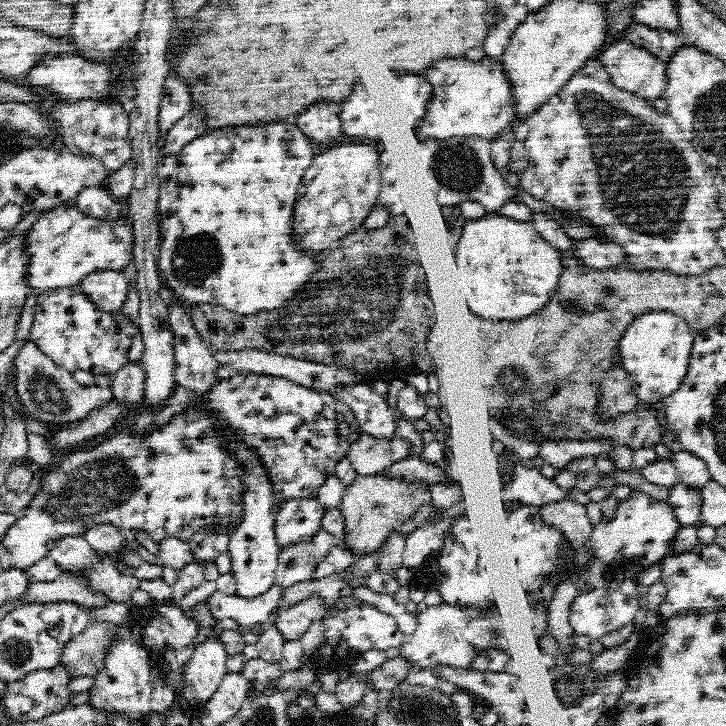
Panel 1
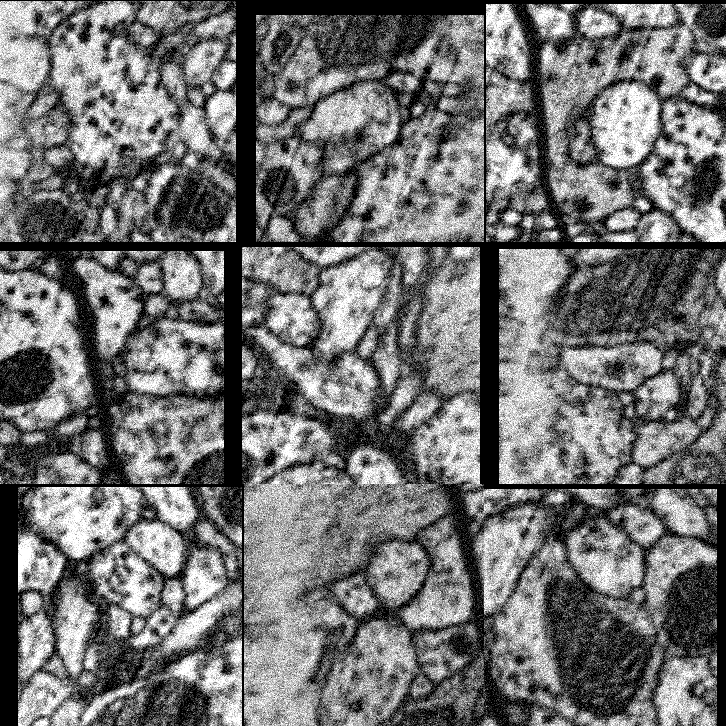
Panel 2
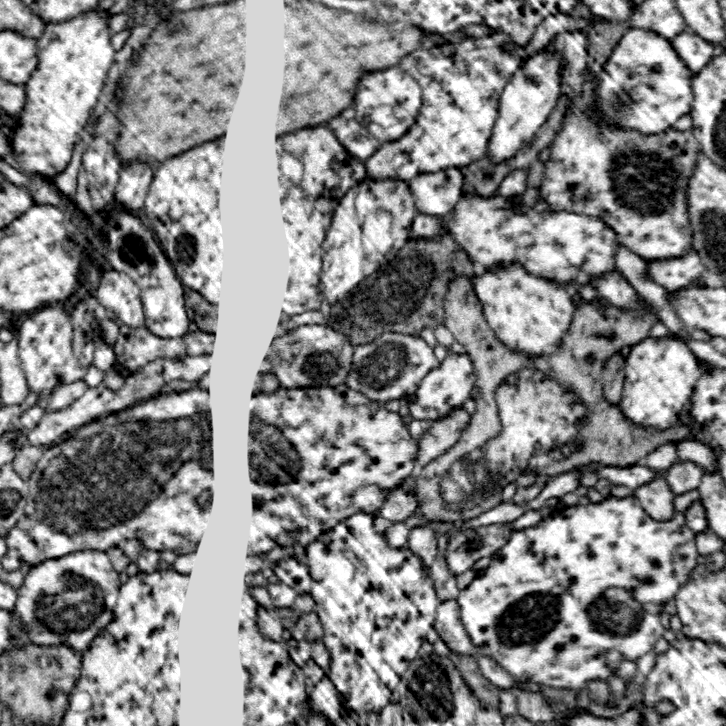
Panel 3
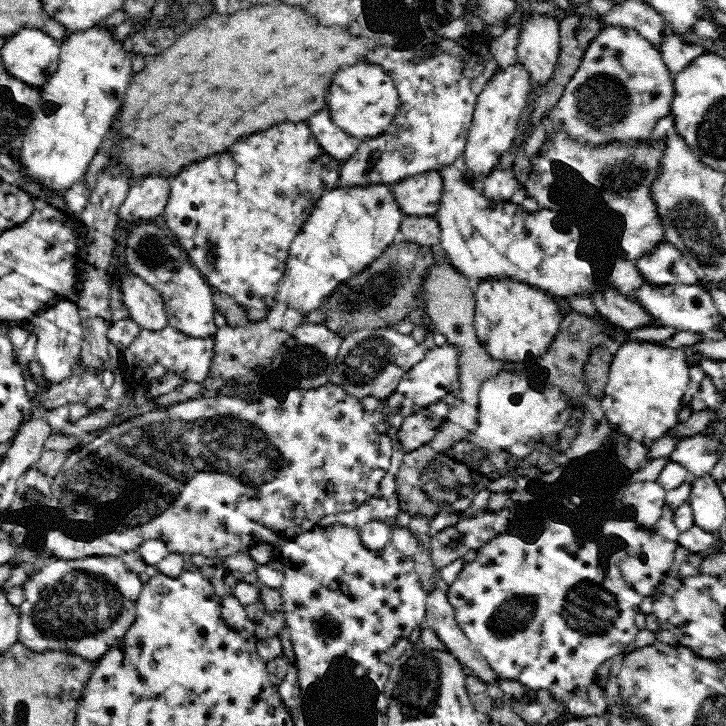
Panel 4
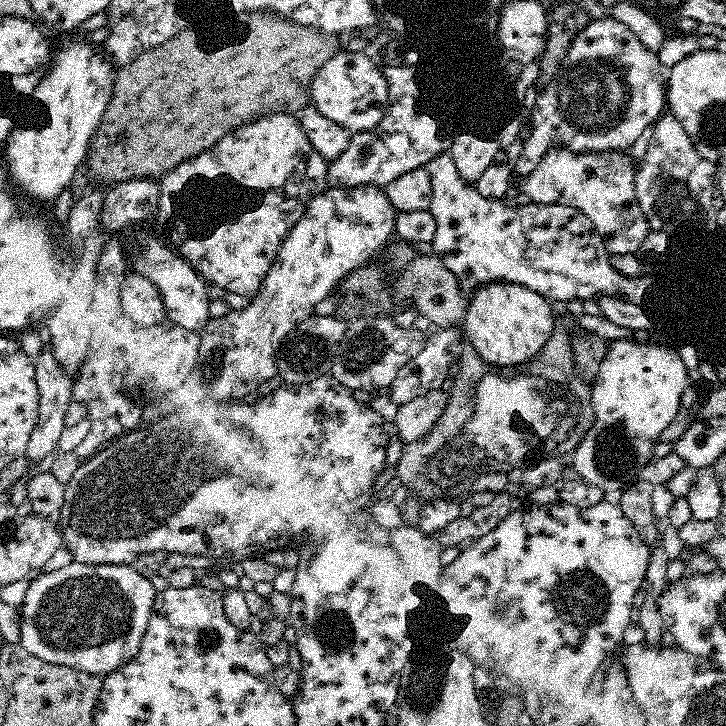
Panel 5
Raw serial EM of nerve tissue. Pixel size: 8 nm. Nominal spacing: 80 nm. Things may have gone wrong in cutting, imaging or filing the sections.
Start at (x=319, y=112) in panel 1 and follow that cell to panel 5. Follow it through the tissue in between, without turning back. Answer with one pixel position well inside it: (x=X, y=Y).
(x=329, y=140)

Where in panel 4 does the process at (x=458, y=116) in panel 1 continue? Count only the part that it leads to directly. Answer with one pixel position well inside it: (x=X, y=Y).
(x=437, y=101)

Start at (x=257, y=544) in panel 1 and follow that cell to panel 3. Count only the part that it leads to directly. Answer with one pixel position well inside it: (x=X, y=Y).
(x=295, y=572)

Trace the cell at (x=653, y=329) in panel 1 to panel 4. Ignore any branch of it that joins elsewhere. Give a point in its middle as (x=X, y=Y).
(x=647, y=382)

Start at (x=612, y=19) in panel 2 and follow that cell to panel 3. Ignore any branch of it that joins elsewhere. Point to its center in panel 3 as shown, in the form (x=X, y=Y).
(x=674, y=275)

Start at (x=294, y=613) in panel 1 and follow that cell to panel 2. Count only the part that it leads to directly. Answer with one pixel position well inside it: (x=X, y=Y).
(x=51, y=131)

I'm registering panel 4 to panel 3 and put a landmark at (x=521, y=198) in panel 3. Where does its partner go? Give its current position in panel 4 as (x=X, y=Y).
(x=506, y=197)

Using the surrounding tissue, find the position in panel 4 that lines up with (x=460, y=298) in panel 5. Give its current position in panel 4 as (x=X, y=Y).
(x=468, y=305)

